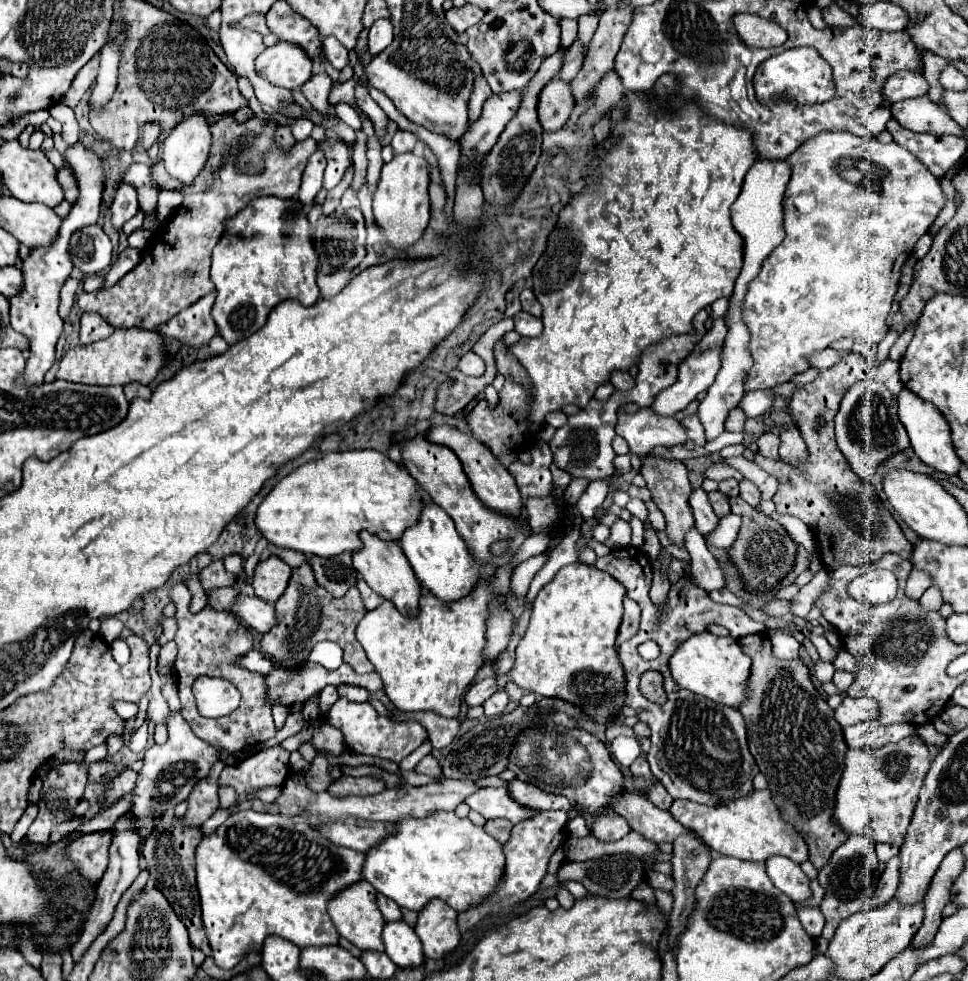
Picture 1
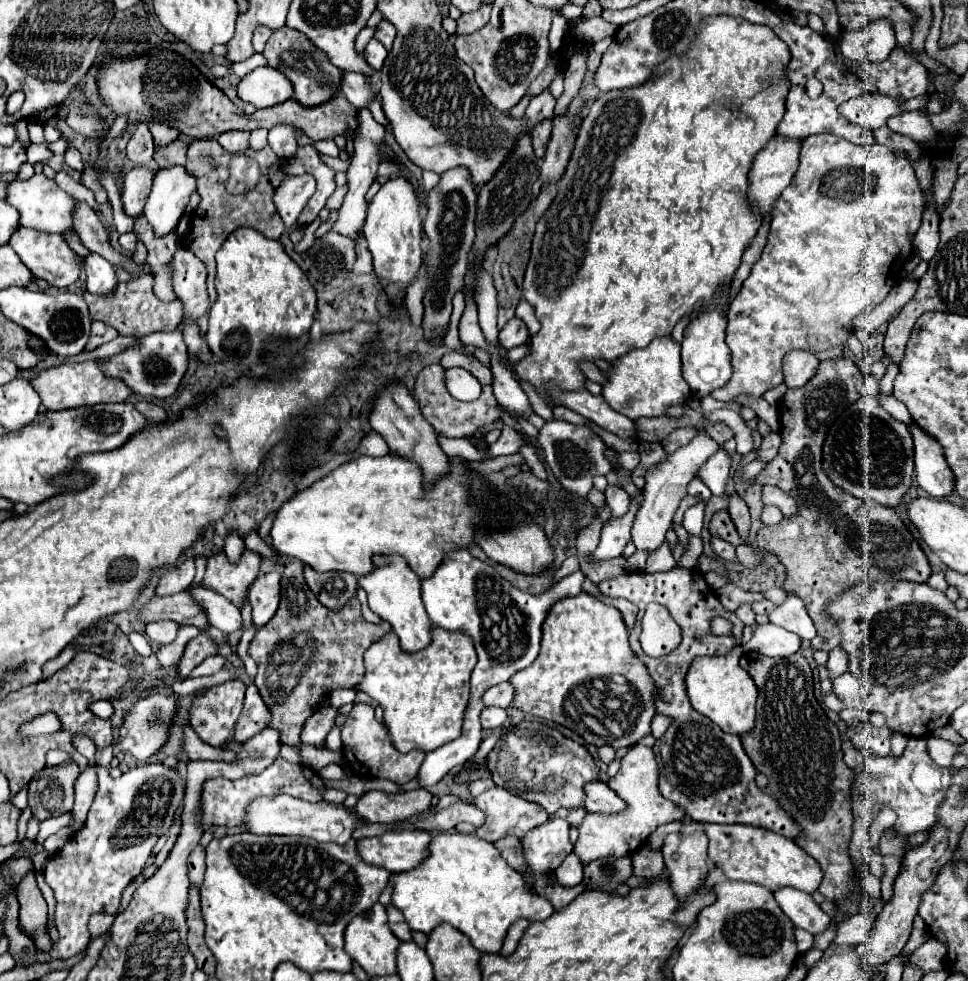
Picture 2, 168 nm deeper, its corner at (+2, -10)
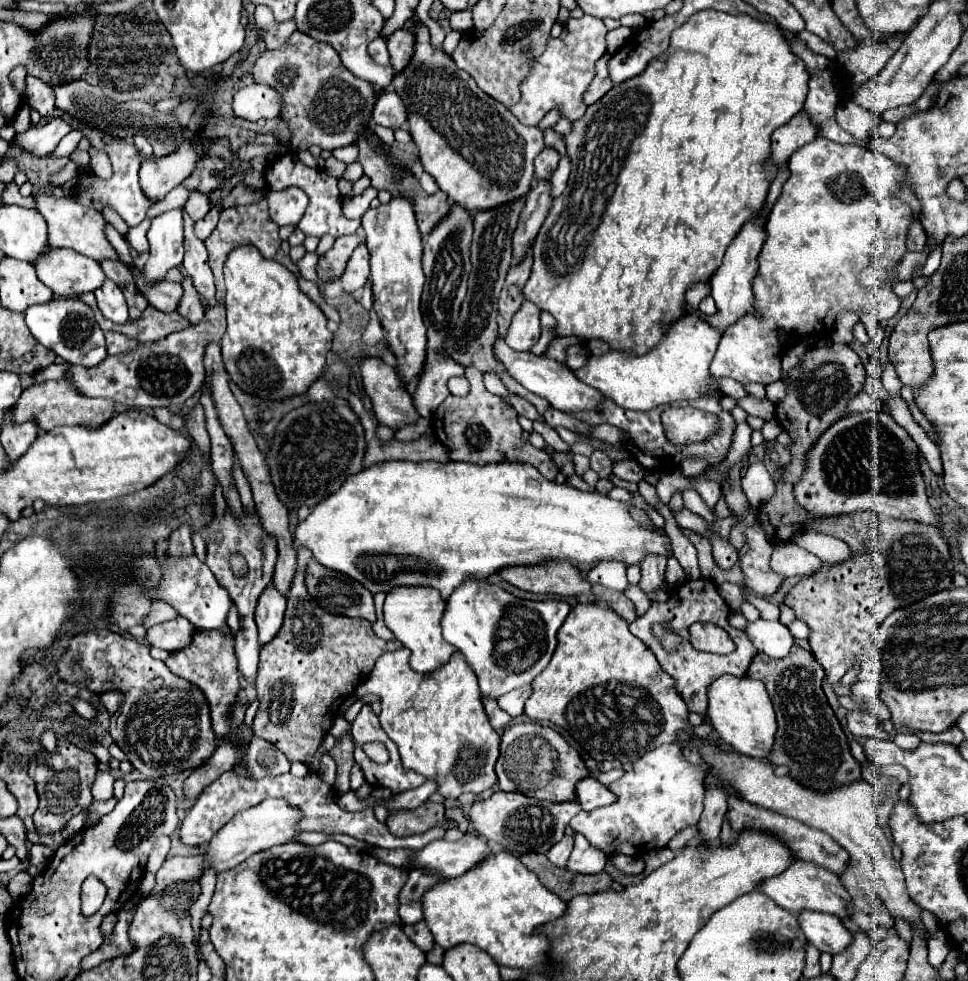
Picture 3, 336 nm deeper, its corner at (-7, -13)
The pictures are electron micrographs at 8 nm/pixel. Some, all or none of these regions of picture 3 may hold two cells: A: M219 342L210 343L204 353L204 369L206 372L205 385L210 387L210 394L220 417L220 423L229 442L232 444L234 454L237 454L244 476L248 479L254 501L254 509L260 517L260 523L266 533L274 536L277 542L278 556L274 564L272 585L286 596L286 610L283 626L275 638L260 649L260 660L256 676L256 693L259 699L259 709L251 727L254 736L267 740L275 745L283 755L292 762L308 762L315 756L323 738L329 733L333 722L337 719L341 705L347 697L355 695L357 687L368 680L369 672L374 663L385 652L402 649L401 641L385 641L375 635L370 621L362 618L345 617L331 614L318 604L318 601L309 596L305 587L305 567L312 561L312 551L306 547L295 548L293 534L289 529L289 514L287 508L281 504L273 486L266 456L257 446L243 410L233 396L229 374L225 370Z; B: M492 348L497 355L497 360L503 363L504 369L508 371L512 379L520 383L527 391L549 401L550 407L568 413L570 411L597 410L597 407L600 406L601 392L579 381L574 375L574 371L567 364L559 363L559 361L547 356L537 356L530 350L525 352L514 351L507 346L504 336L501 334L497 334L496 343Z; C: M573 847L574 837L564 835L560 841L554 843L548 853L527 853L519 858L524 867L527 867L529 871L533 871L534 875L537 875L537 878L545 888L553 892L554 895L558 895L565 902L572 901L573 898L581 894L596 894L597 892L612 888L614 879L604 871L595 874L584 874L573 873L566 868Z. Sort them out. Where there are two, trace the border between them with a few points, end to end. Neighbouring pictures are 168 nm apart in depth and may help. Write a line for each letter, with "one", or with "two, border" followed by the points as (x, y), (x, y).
A: two, border (296, 548), (297, 567), (287, 595)
B: one
C: two, border (546, 854), (545, 856), (554, 865), (565, 868)

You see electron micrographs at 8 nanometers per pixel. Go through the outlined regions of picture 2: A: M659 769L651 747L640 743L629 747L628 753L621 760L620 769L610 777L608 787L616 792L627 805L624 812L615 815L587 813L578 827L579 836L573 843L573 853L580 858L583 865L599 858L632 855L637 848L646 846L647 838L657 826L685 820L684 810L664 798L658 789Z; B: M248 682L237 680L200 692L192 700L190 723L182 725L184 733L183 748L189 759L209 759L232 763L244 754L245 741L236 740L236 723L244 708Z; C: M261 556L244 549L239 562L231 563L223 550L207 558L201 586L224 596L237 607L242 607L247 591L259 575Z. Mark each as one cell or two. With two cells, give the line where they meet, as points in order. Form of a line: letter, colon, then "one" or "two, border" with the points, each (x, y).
A: one
B: two, border (191, 724), (195, 733), (206, 743), (231, 750), (238, 756)
C: one

